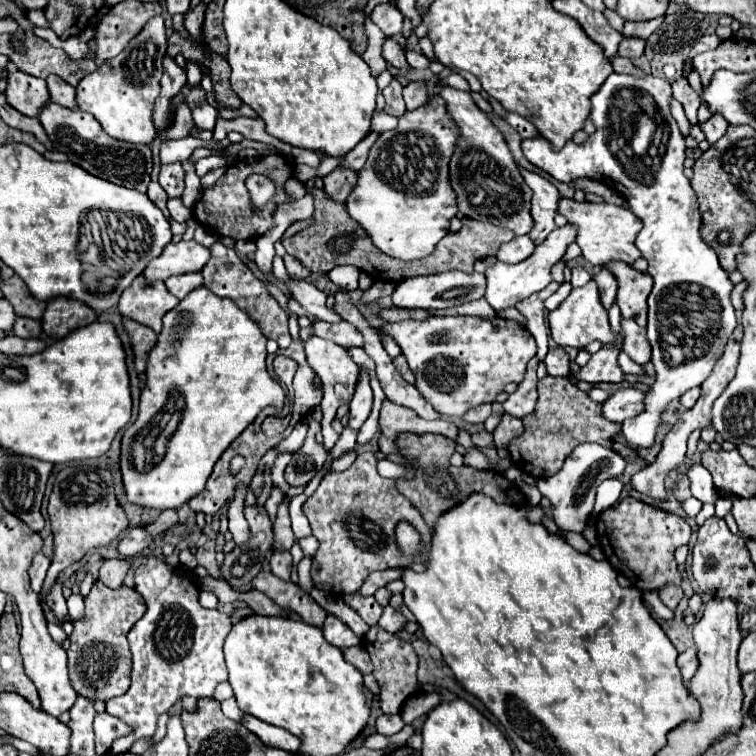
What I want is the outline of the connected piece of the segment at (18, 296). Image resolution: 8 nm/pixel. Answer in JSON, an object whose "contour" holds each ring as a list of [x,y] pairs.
{"contour":[[[11,276],[9,280],[5,280],[1,284],[1,290],[3,290],[3,296],[11,302],[11,306],[15,308],[15,312],[19,316],[27,316],[27,318],[41,318],[43,316],[47,302],[33,298],[29,288],[25,286],[25,282],[19,276]]]}

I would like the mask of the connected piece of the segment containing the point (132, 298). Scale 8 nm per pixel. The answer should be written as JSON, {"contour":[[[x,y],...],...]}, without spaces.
{"contour":[[[139,274],[133,284],[121,294],[119,312],[149,326],[153,332],[159,332],[163,314],[177,304],[179,300],[167,290],[165,282],[149,282],[143,274]]]}

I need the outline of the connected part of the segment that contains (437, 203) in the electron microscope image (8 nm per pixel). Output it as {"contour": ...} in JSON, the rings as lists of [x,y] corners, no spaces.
{"contour":[[[433,98],[421,108],[405,112],[399,118],[399,126],[391,132],[383,132],[373,144],[365,166],[359,170],[359,180],[347,198],[347,212],[367,230],[373,244],[385,254],[399,260],[425,258],[449,232],[449,220],[457,214],[457,200],[449,184],[449,158],[455,140],[455,122],[449,118],[445,102]]]}

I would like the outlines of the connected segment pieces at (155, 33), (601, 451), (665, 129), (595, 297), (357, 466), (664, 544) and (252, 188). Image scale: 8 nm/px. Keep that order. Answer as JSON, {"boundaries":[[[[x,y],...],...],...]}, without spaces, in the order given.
{"boundaries":[[[[151,18],[145,30],[113,60],[105,60],[93,74],[87,74],[77,86],[77,108],[95,116],[103,130],[123,142],[151,144],[157,136],[153,124],[153,106],[159,96],[161,58],[167,50],[163,18]]],[[[581,444],[565,458],[563,468],[555,476],[537,480],[537,488],[555,506],[553,520],[561,530],[583,532],[585,520],[587,520],[587,516],[591,516],[591,510],[593,510],[593,500],[595,500],[597,486],[603,480],[617,478],[623,470],[625,470],[625,458],[617,450],[601,448],[601,446],[593,448],[593,444]]],[[[611,74],[591,96],[589,118],[595,124],[595,132],[583,144],[567,140],[561,150],[553,150],[541,136],[523,140],[521,144],[525,158],[559,182],[591,178],[611,188],[619,188],[621,184],[623,188],[617,192],[623,194],[631,212],[643,222],[643,230],[635,244],[641,250],[641,256],[649,262],[647,272],[655,282],[647,300],[647,338],[653,348],[651,362],[657,378],[645,392],[645,410],[621,424],[621,434],[637,450],[653,446],[667,404],[685,394],[685,390],[705,382],[737,326],[735,310],[729,300],[733,284],[727,272],[719,266],[715,250],[699,236],[699,202],[683,174],[687,146],[669,112],[671,82],[655,76],[655,94],[649,94],[647,90],[647,78]]],[[[595,280],[587,282],[585,288],[573,288],[571,294],[561,302],[559,308],[555,308],[553,312],[549,312],[549,328],[551,328],[551,336],[559,346],[573,346],[573,348],[585,348],[589,342],[599,340],[601,344],[609,344],[613,340],[617,340],[621,344],[621,334],[613,334],[609,328],[609,320],[607,320],[607,312],[601,306],[599,300],[599,292],[597,292],[597,284]]],[[[371,452],[359,454],[347,470],[329,472],[313,496],[309,496],[303,504],[313,536],[319,540],[319,550],[313,556],[311,578],[315,584],[329,584],[331,592],[337,596],[357,592],[373,570],[397,566],[425,570],[421,562],[409,562],[397,554],[393,526],[399,520],[411,522],[425,538],[425,544],[429,544],[429,526],[421,518],[419,510],[395,488],[395,482],[379,476],[375,462],[377,458]]],[[[627,496],[595,518],[595,530],[599,548],[603,550],[605,558],[619,574],[627,576],[631,584],[641,592],[683,584],[673,552],[677,546],[689,542],[691,526],[679,514],[665,512],[657,506]]],[[[249,176],[245,184],[251,194],[253,210],[263,210],[265,204],[275,198],[275,182],[267,176]]]]}

